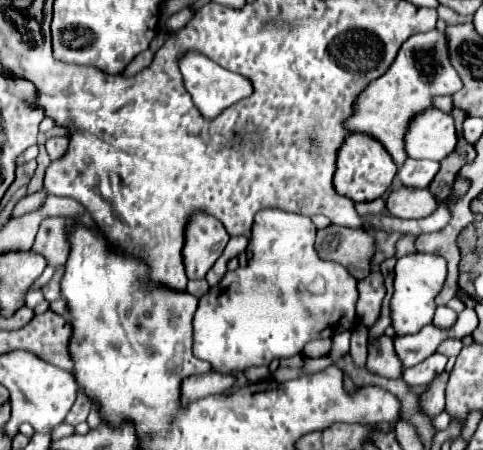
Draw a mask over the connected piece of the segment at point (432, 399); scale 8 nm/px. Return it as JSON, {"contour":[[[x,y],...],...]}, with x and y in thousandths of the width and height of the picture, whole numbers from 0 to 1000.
{"contour":[[[917,827],[896,853],[888,853],[888,867],[872,876],[872,907],[888,924],[905,924],[921,907],[921,858],[925,858],[925,827]]]}

